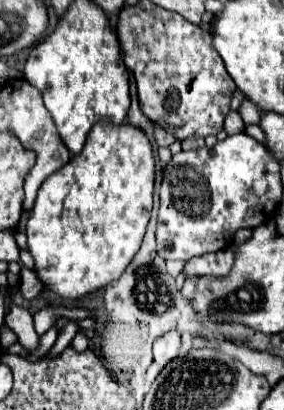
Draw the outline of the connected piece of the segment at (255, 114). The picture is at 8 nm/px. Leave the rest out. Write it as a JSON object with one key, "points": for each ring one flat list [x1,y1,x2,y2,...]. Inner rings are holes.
{"points":[[245,99,245,101,241,103,239,115,243,117,243,121,245,121,247,125,259,125,259,121,261,121,261,111,259,111,257,105,253,105,249,99]]}

